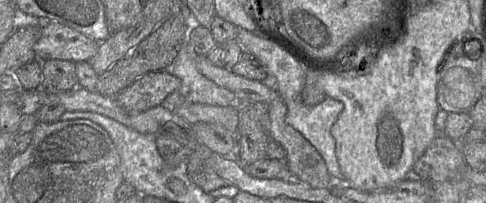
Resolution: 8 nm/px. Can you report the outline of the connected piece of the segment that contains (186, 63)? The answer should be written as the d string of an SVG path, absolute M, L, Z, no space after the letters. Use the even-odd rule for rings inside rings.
M185 41L175 59L165 69L180 80L180 86L166 97L162 105L170 110L194 103L235 106L237 96L206 78L197 67L197 57Z

